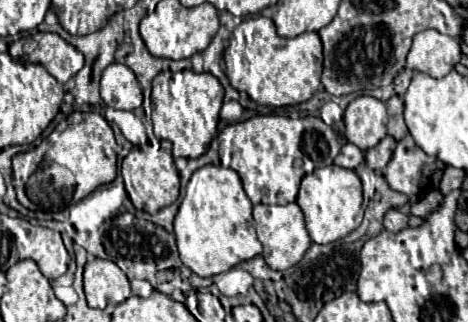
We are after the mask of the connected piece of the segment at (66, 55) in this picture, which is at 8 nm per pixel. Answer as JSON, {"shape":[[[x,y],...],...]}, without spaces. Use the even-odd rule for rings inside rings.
{"shape":[[[36,31],[32,33],[32,39],[36,47],[26,55],[28,61],[42,65],[56,81],[66,83],[84,67],[84,55],[76,47],[70,47],[60,35]]]}

